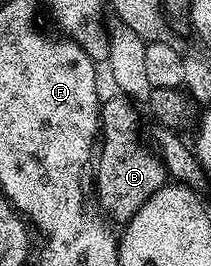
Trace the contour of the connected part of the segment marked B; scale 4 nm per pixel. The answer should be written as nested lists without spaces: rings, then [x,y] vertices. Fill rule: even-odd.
[[[113,95],[107,100],[105,97],[100,104],[100,147],[96,152],[98,204],[111,221],[125,222],[134,217],[136,210],[140,210],[156,190],[168,183],[168,173],[162,165],[162,157],[151,151],[148,144],[146,149],[142,141],[135,101],[125,95]]]

